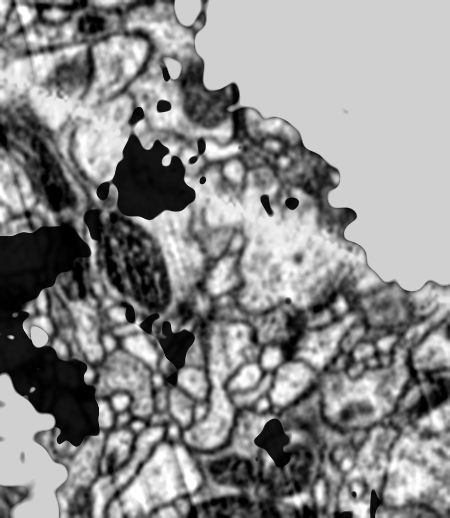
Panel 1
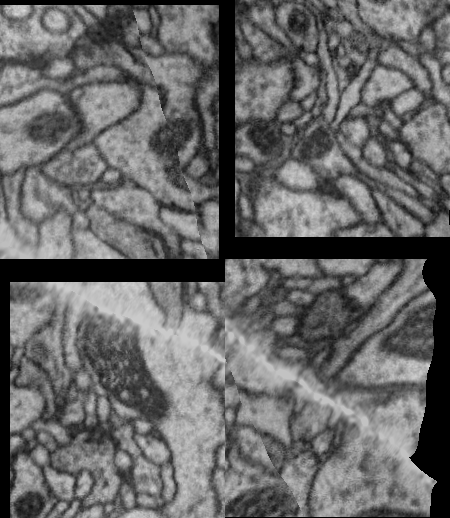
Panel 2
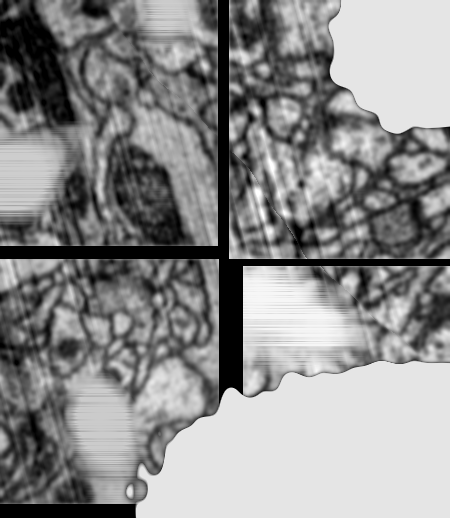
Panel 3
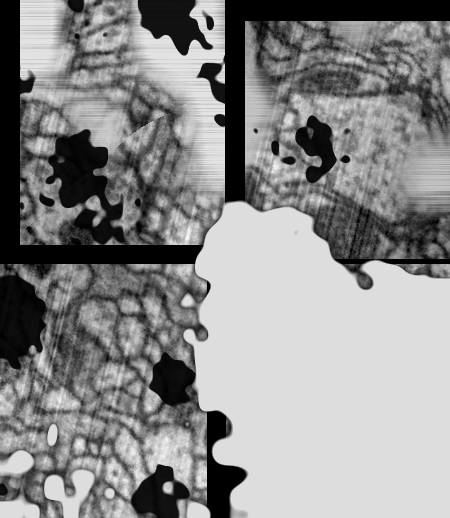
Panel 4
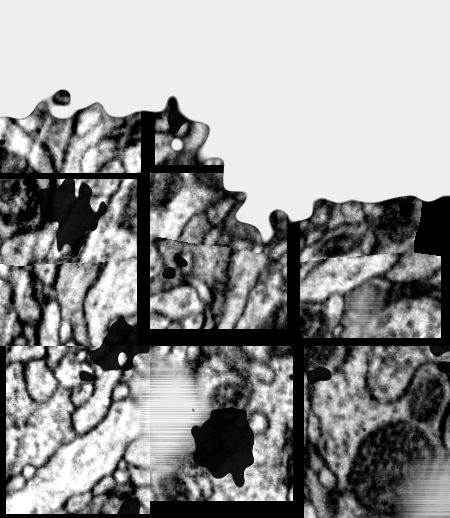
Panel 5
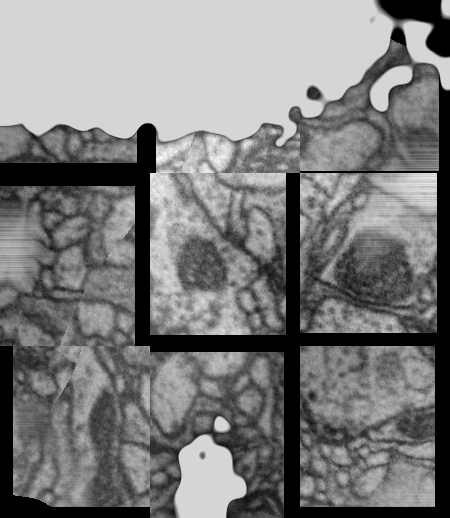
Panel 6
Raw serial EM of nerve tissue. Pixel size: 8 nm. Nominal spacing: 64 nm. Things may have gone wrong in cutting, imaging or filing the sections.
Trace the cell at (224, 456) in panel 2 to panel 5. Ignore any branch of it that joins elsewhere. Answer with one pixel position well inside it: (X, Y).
(183, 301)

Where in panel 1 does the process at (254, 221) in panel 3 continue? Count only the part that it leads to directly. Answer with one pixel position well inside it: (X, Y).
(220, 279)

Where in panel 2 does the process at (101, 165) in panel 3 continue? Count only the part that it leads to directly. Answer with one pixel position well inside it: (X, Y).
(55, 248)

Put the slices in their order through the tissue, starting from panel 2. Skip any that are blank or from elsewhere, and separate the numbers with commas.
2, 3, 1, 4, 6, 5

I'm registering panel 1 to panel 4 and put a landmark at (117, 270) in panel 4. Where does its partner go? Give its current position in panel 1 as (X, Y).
(291, 336)

